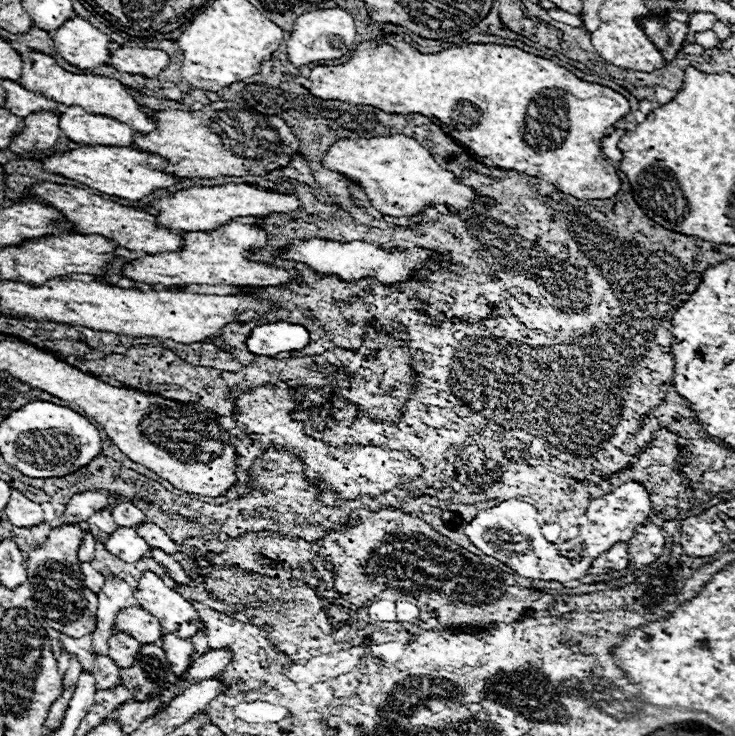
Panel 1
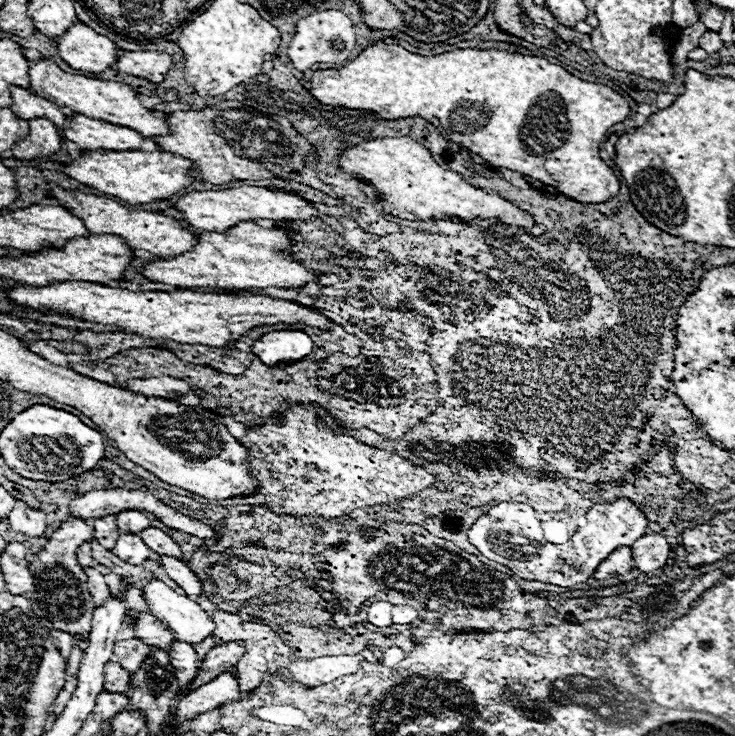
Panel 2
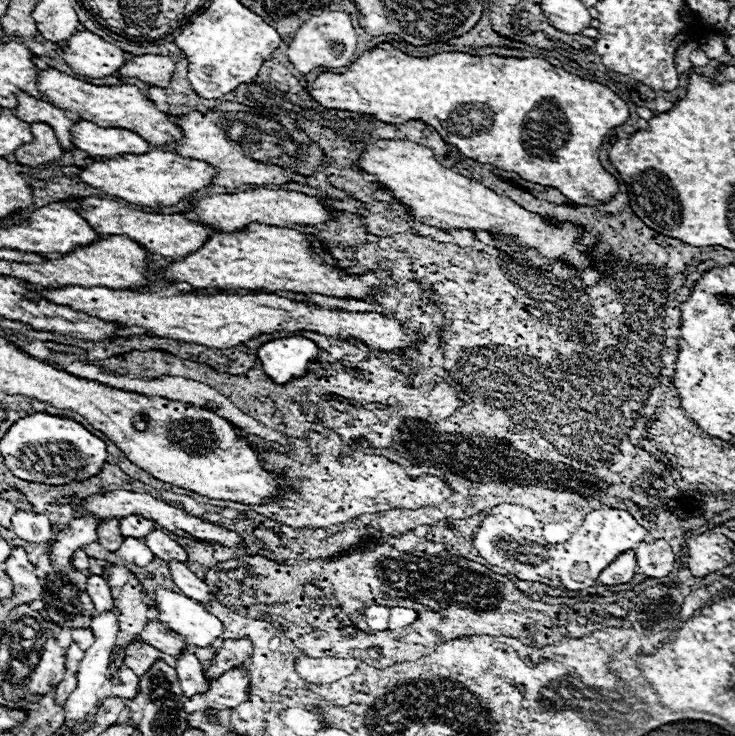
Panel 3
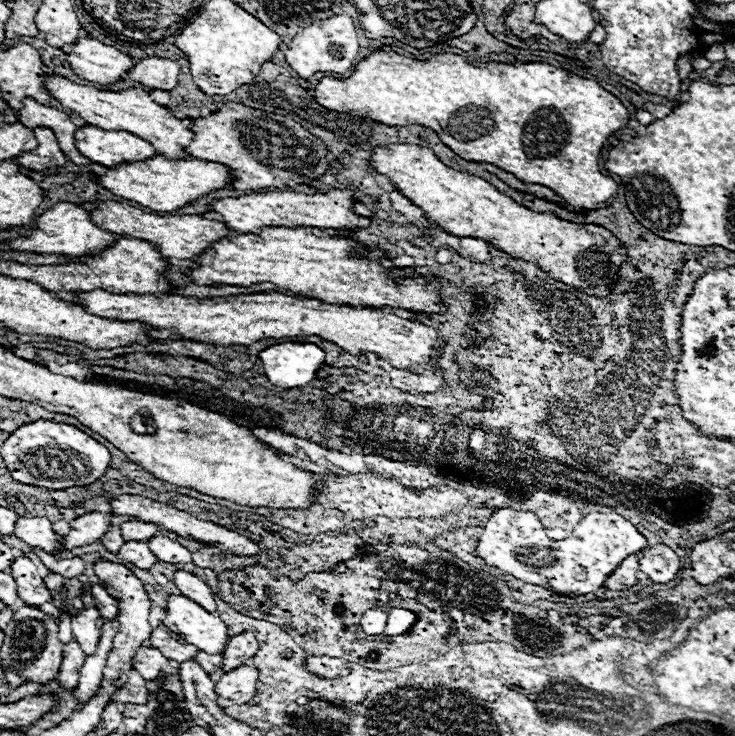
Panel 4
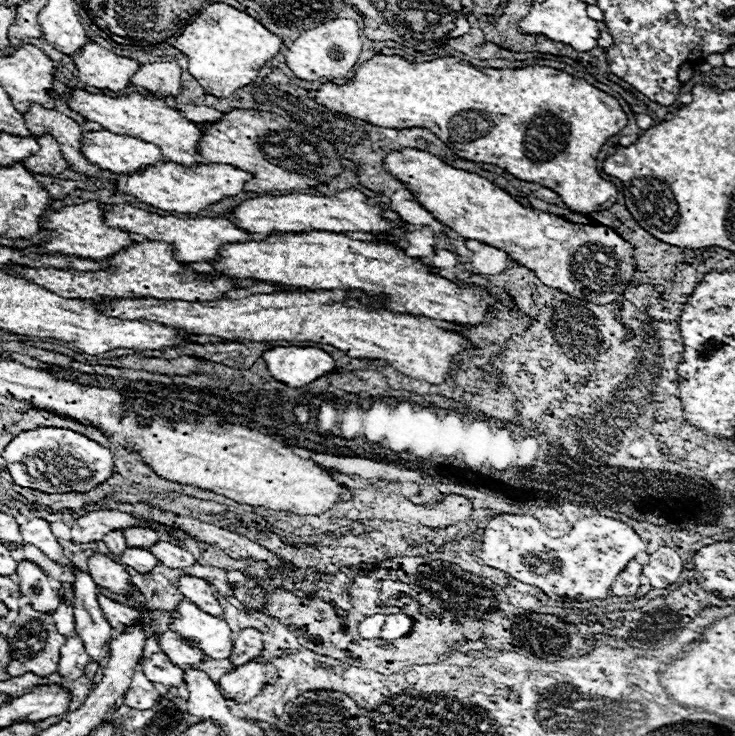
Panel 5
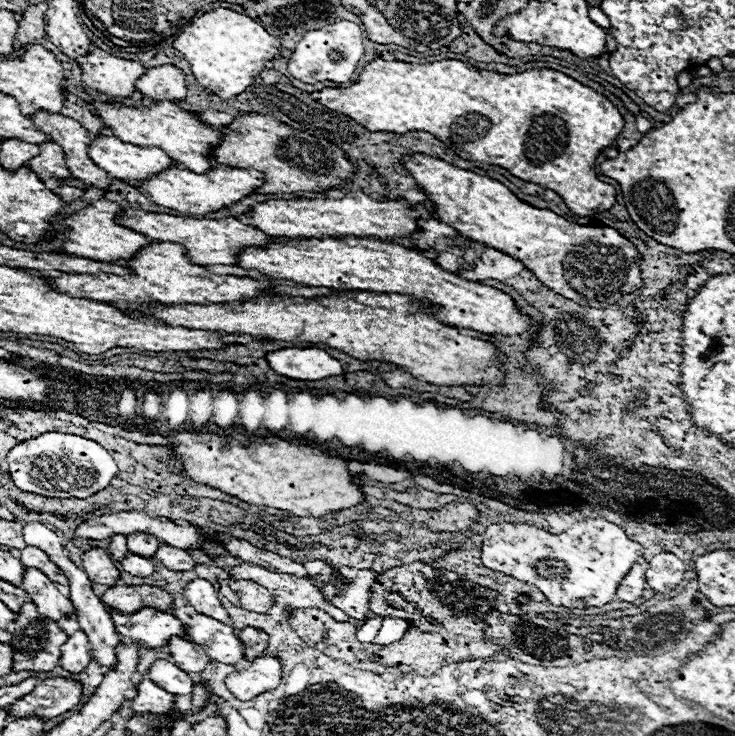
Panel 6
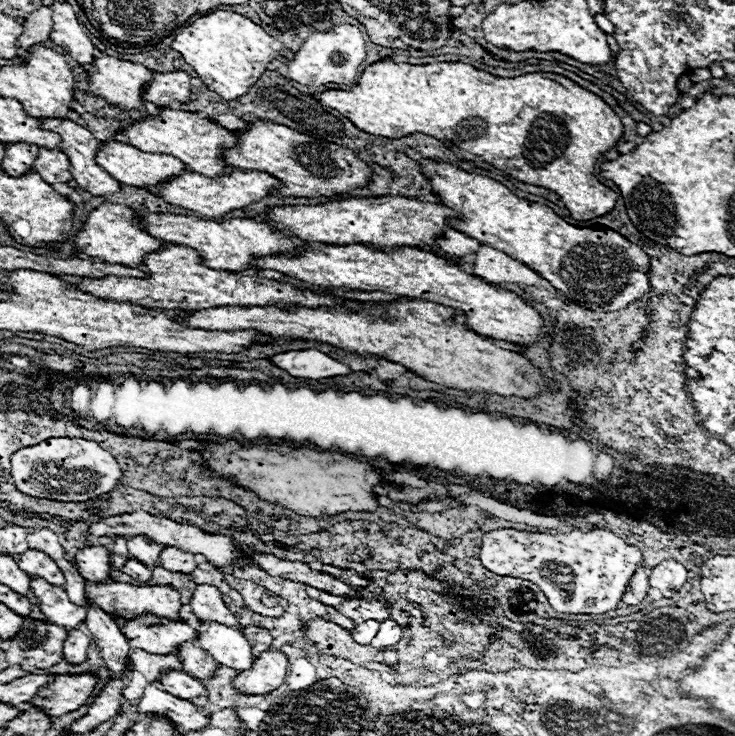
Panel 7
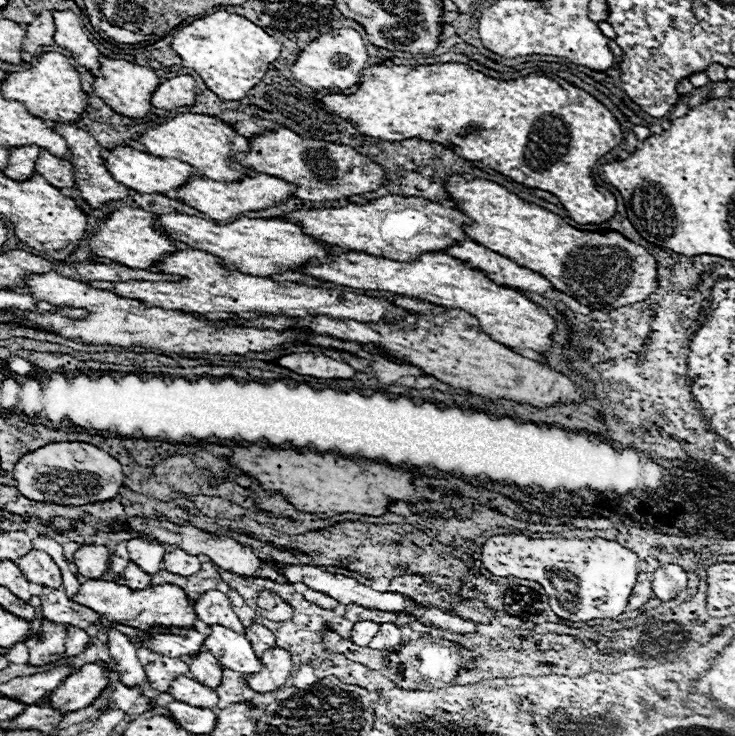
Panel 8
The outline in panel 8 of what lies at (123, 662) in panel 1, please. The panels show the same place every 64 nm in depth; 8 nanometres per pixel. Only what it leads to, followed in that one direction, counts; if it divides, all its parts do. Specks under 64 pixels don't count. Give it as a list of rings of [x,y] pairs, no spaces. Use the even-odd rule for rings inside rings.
[[[178,676],[170,682],[168,690],[176,700],[184,700],[186,704],[196,704],[202,708],[214,708],[218,704],[218,696],[204,684],[196,682],[188,676]]]

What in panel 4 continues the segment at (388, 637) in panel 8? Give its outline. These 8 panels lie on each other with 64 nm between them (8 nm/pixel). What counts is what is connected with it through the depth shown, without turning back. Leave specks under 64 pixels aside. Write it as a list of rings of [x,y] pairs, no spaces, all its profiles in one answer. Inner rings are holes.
[[[392,608],[384,634],[388,634],[388,636],[396,634],[398,636],[398,634],[406,632],[414,622],[416,622],[416,614],[414,612],[404,610],[404,608]]]

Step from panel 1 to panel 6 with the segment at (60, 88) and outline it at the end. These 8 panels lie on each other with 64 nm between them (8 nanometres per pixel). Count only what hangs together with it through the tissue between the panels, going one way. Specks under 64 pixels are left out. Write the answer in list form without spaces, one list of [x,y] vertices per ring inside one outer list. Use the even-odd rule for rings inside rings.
[[[98,102],[92,104],[92,114],[96,114],[112,132],[114,136],[128,140],[132,144],[144,146],[158,146],[162,148],[176,164],[182,168],[202,172],[212,168],[212,160],[208,154],[208,146],[220,142],[220,132],[210,128],[204,122],[198,122],[190,112],[178,108],[174,102],[156,102],[152,106],[124,106],[120,102]]]

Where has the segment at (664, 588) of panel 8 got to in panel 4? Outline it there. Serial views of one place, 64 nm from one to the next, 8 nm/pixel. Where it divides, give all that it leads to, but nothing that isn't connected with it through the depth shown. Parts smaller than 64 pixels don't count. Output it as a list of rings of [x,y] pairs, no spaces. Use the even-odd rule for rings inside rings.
[[[666,544],[648,546],[642,550],[640,570],[658,584],[666,584],[674,580],[674,574],[680,570],[680,558]]]

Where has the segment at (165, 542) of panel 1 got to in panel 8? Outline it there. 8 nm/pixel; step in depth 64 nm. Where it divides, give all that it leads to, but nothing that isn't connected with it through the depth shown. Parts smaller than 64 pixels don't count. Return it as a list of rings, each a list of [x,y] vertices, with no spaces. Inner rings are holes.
[[[168,548],[168,552],[164,554],[164,570],[172,572],[172,574],[180,574],[180,576],[192,576],[200,570],[200,562],[196,556],[180,550],[180,548]]]

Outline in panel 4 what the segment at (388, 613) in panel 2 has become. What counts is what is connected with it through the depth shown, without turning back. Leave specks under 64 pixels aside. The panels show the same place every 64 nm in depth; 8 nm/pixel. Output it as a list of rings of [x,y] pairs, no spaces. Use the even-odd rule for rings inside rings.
[[[372,608],[372,610],[368,610],[368,612],[362,616],[362,628],[364,628],[366,634],[376,636],[376,634],[382,634],[382,632],[384,632],[386,620],[388,620],[388,612]]]

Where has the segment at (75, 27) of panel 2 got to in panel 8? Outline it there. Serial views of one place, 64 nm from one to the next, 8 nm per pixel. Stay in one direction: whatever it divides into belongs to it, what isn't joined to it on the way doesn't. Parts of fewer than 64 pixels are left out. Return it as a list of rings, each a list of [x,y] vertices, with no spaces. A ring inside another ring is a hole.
[[[102,56],[100,68],[92,74],[94,74],[92,92],[98,98],[102,98],[114,112],[118,112],[122,116],[130,116],[130,118],[144,118],[152,110],[148,96],[152,96],[152,88],[156,88],[158,76],[154,74],[154,70],[126,62],[126,60],[112,60],[112,58]]]

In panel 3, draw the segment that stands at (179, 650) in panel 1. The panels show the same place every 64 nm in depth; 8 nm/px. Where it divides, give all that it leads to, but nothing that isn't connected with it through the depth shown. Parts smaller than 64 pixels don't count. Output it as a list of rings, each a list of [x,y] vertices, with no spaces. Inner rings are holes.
[[[184,648],[184,652],[176,658],[176,672],[180,688],[186,698],[194,696],[196,692],[204,692],[204,688],[208,688],[210,684],[208,680],[204,680],[204,670],[200,660],[188,648]]]

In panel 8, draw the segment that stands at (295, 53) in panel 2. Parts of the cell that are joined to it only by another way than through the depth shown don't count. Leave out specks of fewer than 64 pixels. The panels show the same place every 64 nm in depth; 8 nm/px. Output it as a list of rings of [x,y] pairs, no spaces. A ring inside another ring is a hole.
[[[340,28],[328,34],[322,34],[316,40],[306,44],[306,48],[300,52],[298,60],[292,66],[292,78],[314,90],[322,90],[322,88],[344,90],[354,84],[360,84],[360,76],[362,76],[366,60],[368,60],[368,54],[366,54],[364,38],[360,36],[360,32],[352,28]]]

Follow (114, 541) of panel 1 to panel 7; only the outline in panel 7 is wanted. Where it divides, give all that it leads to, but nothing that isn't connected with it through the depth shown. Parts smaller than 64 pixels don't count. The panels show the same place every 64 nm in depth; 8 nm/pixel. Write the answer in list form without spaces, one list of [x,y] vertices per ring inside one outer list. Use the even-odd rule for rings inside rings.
[[[134,558],[126,560],[122,572],[128,574],[128,576],[132,576],[132,578],[136,578],[138,582],[148,582],[150,576],[152,576],[152,568],[148,568],[146,564],[142,564],[140,560],[134,560]]]

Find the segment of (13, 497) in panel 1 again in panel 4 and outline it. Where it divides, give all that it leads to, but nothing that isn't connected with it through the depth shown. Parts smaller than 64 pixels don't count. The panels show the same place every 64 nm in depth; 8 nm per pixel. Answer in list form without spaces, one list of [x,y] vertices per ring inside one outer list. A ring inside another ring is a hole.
[[[22,516],[16,520],[14,534],[30,546],[40,546],[44,552],[54,554],[60,546],[52,522],[46,516]]]

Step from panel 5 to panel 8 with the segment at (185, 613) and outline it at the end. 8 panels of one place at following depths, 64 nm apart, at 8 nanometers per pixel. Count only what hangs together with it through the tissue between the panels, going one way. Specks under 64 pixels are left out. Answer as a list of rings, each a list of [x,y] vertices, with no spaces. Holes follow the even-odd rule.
[[[220,624],[210,626],[210,634],[204,640],[204,648],[216,656],[216,660],[230,670],[252,674],[260,672],[262,664],[260,658],[254,654],[250,642],[244,638],[244,634],[238,634],[230,628],[224,628]]]

